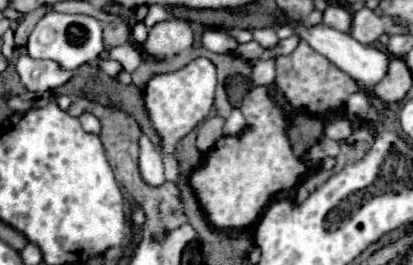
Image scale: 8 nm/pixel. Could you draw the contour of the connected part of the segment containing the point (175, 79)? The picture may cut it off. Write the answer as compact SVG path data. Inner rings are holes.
M194 59L186 67L160 73L148 79L144 95L144 105L152 123L152 129L160 137L160 155L166 169L166 181L176 181L180 175L180 165L176 159L176 145L196 127L200 125L214 105L214 91L216 91L216 67L208 63L208 59Z

